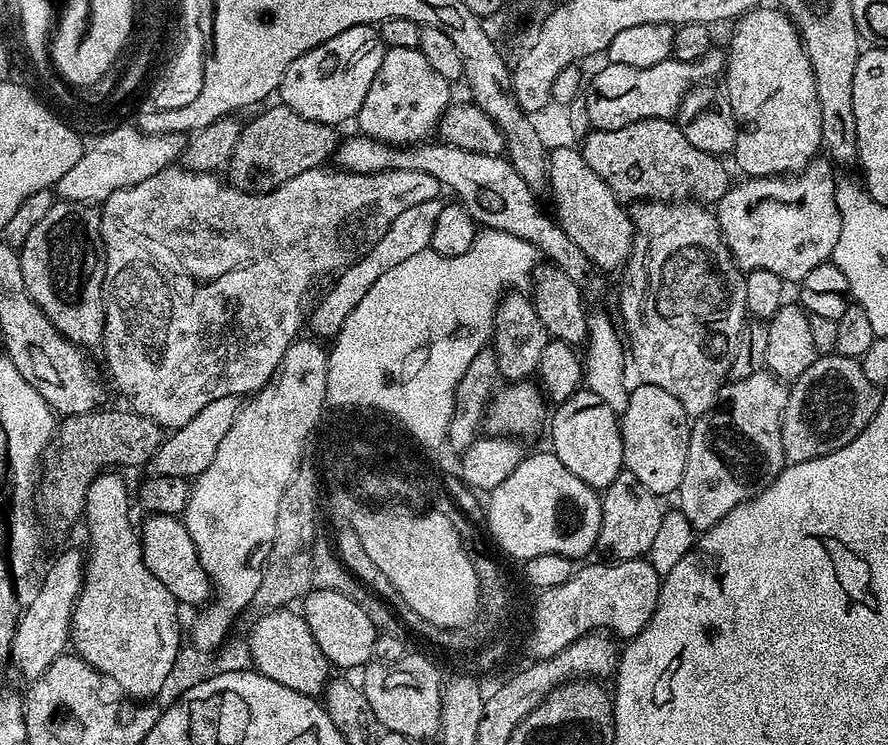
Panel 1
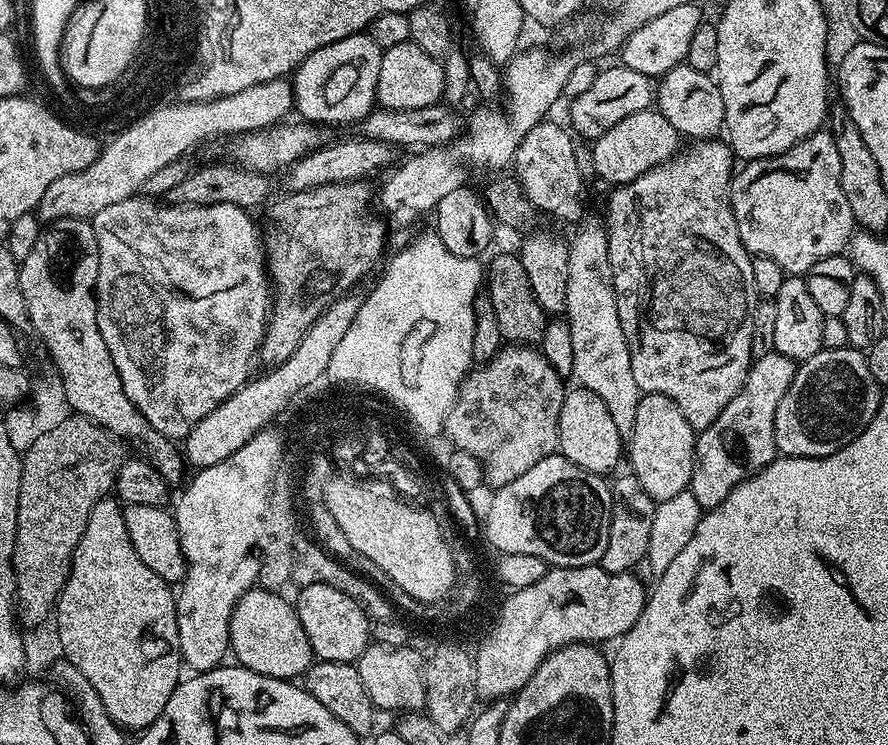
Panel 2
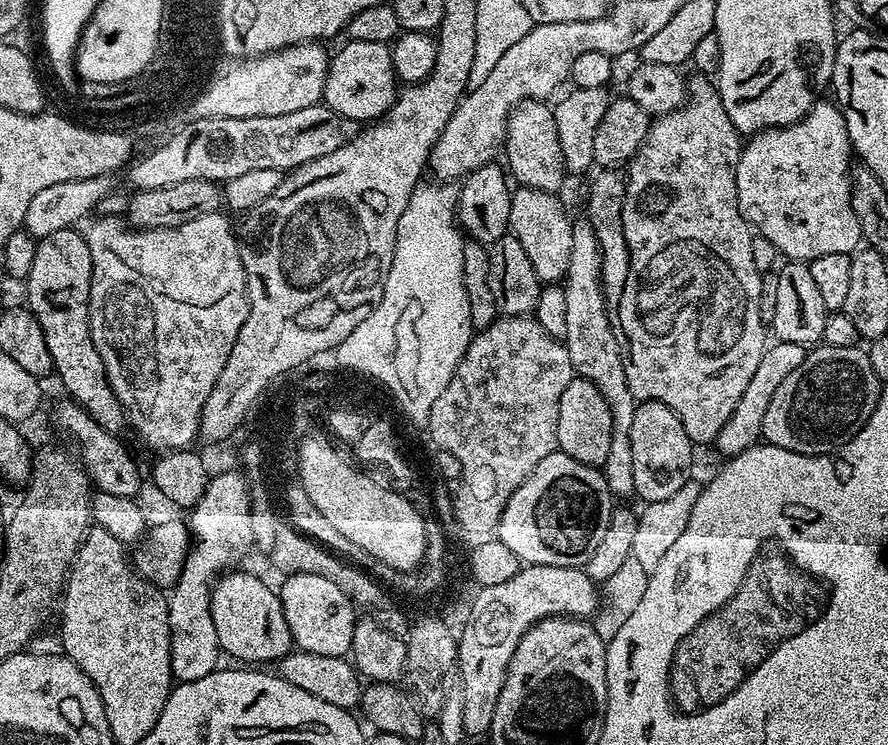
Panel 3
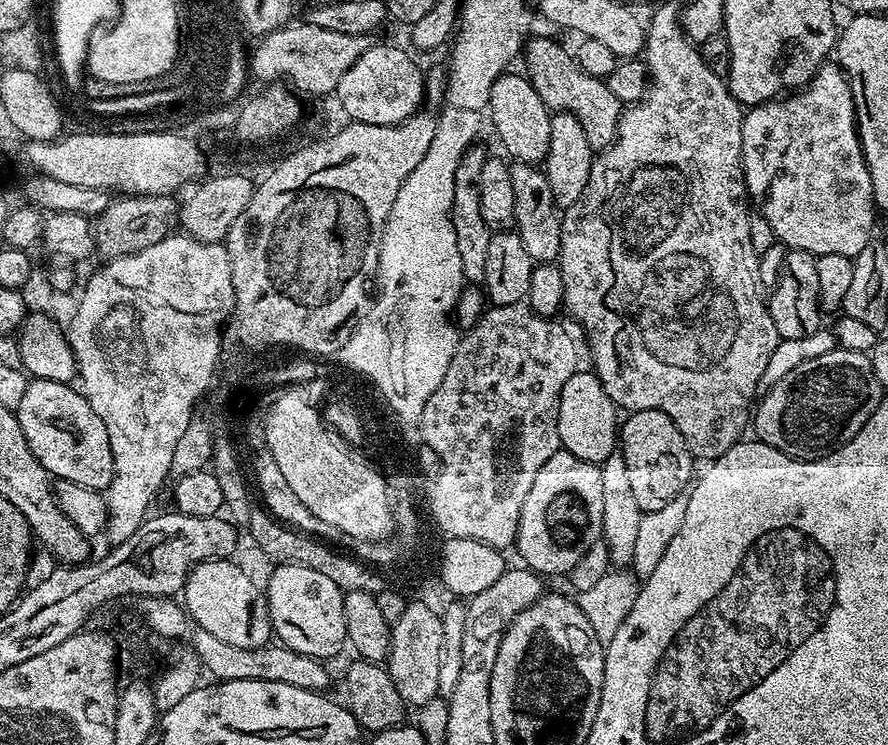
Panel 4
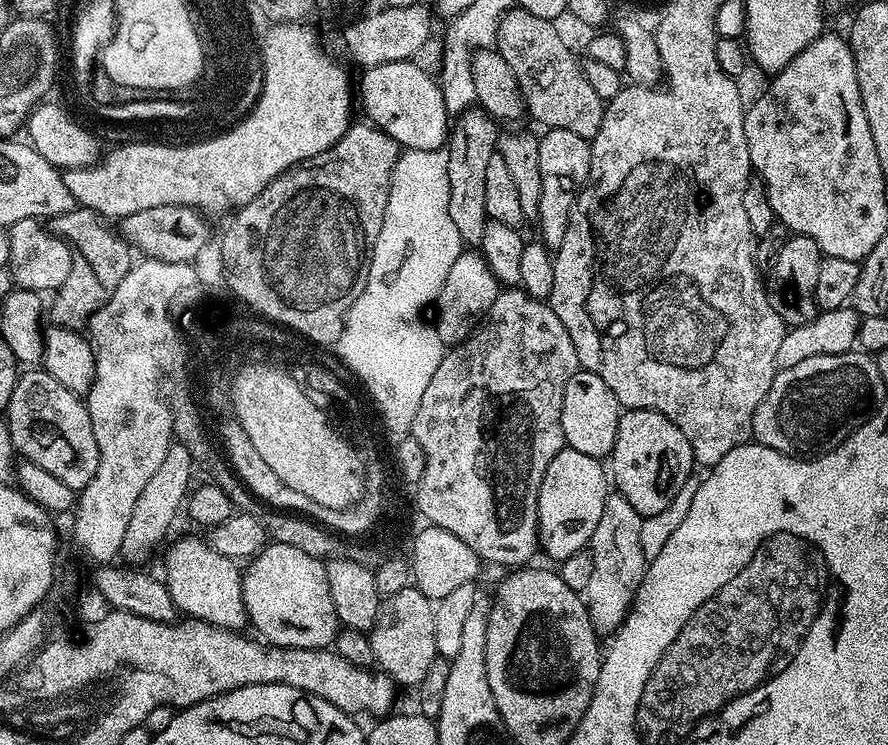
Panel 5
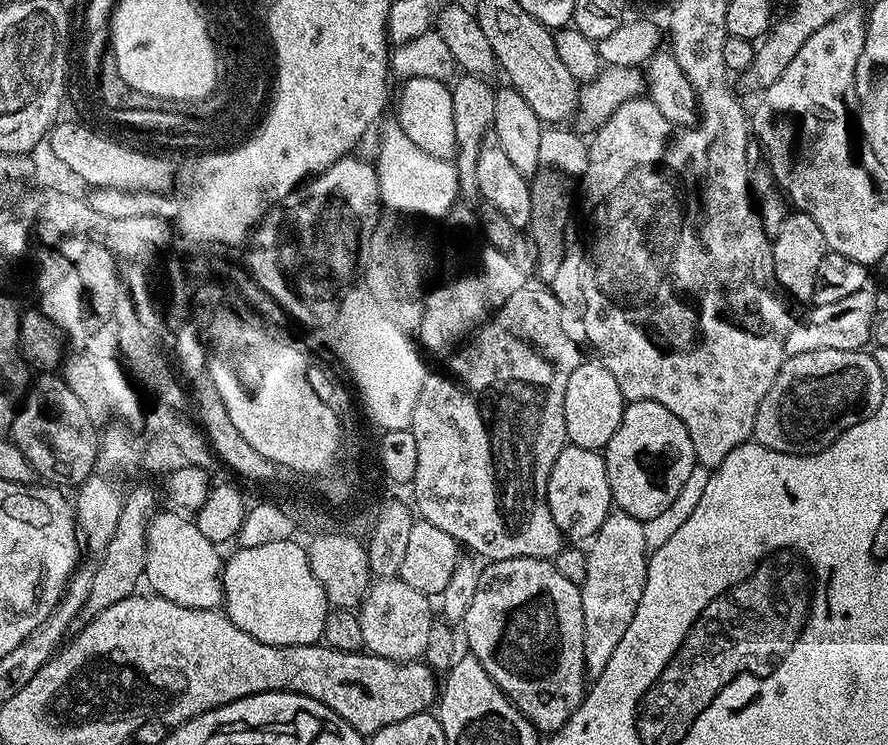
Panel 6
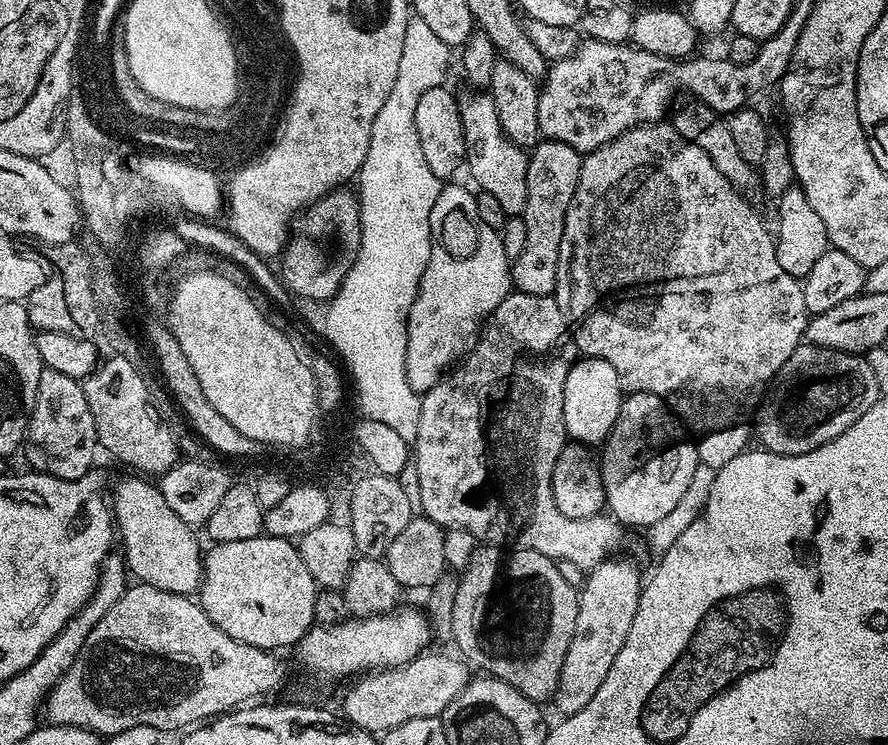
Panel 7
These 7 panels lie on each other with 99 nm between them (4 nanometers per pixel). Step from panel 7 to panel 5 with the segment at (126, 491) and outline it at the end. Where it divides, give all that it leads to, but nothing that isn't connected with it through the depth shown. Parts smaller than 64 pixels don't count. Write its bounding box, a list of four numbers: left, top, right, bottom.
[162,538,248,630]

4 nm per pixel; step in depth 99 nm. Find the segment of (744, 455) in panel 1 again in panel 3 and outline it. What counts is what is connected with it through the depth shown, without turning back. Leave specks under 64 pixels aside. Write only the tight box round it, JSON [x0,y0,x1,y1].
[714,342,805,458]

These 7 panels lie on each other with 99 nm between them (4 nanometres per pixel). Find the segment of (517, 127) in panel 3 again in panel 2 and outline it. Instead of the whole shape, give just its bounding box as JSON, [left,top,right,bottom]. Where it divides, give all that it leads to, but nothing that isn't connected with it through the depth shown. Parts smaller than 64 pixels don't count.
[514,118,586,222]

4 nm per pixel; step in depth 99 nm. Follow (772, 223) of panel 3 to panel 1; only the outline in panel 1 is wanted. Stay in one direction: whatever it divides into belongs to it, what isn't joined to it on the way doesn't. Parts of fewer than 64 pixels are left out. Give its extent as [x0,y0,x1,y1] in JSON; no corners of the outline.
[714,158,842,282]

